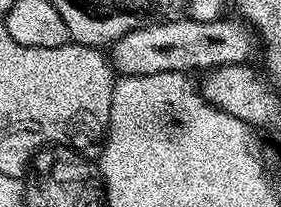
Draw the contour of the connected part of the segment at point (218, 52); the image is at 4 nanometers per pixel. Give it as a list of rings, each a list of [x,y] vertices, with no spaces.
[[[180,16],[176,22],[164,20],[155,22],[145,28],[137,28],[137,32],[127,32],[113,43],[109,50],[111,65],[123,76],[153,76],[157,72],[206,72],[213,70],[217,66],[241,66],[252,61],[251,57],[257,50],[257,34],[252,27],[248,26],[242,20],[227,22],[220,20],[218,22],[199,23],[186,16]]]

